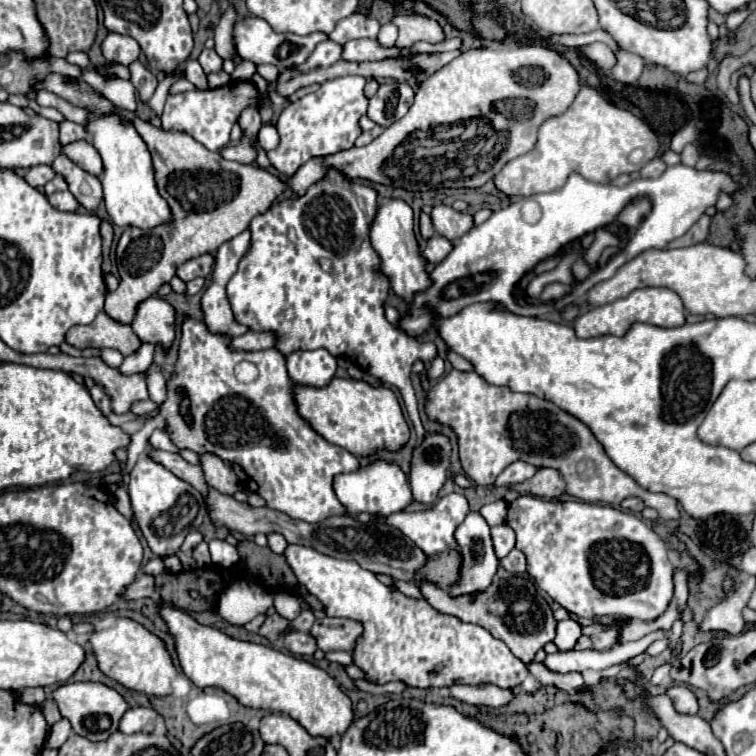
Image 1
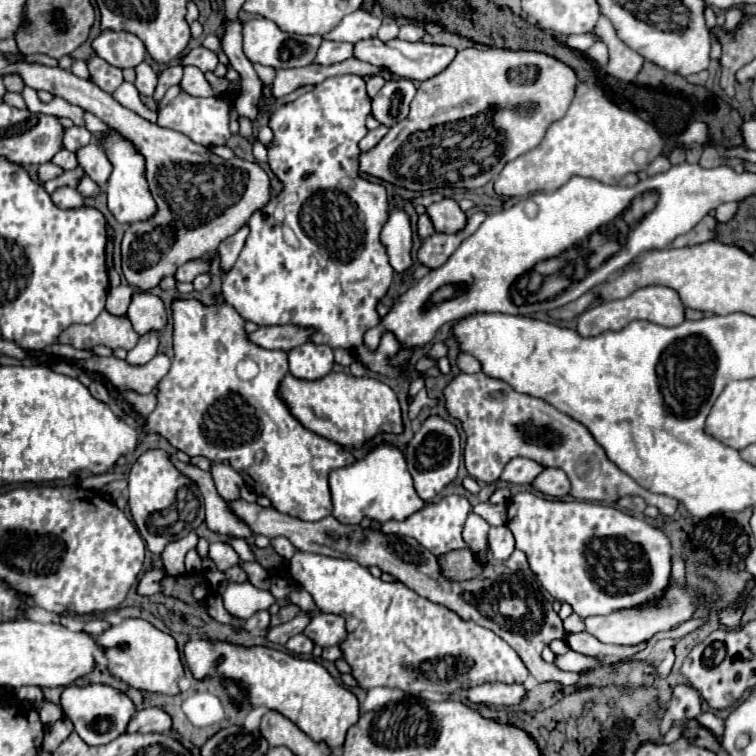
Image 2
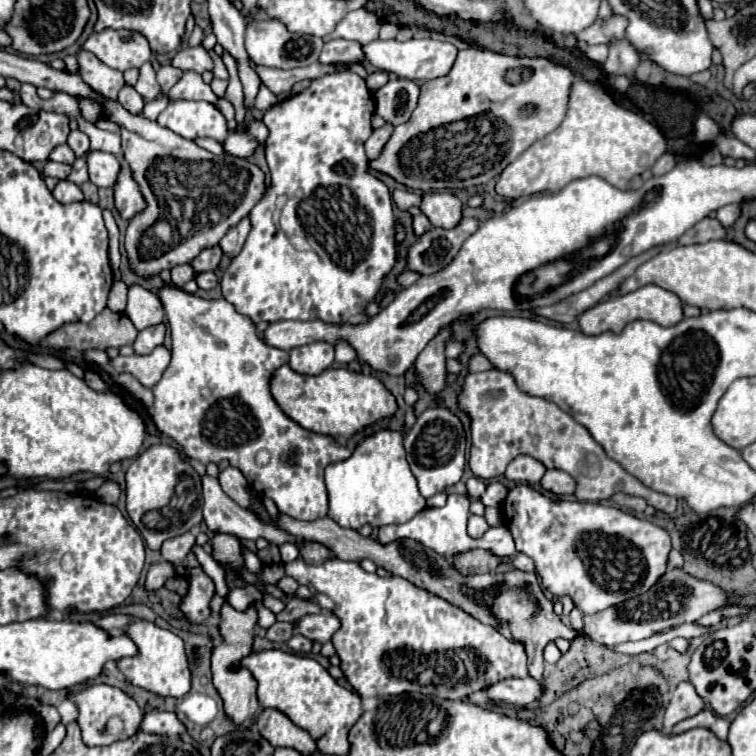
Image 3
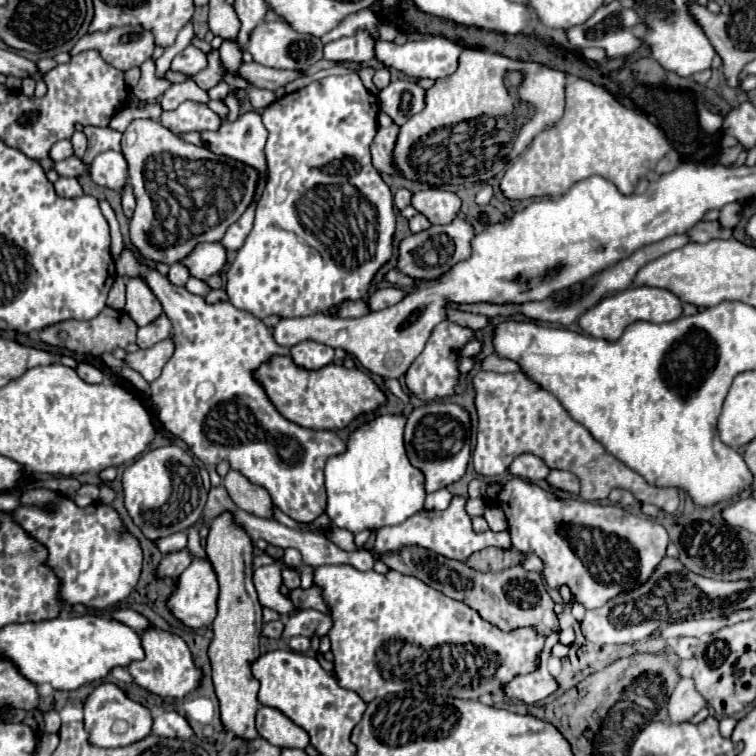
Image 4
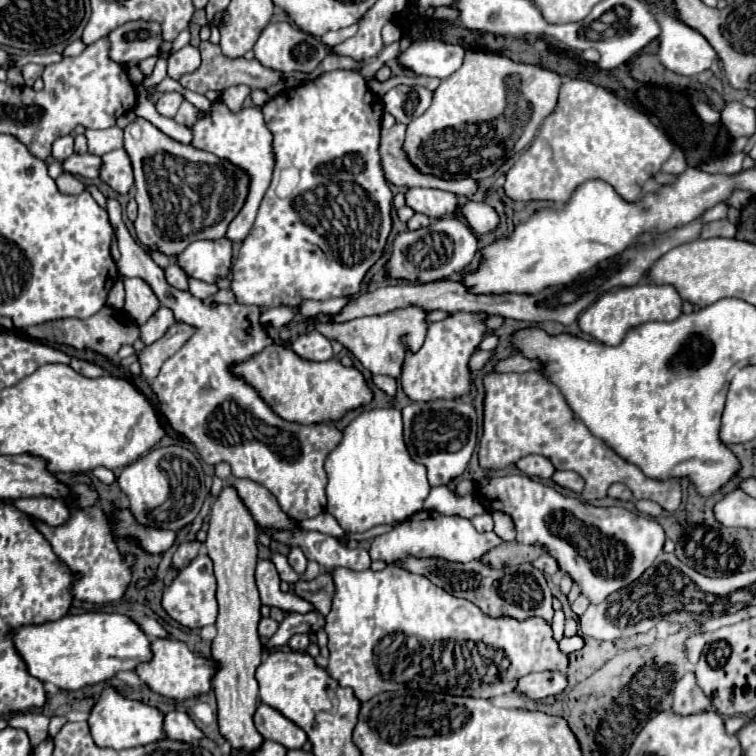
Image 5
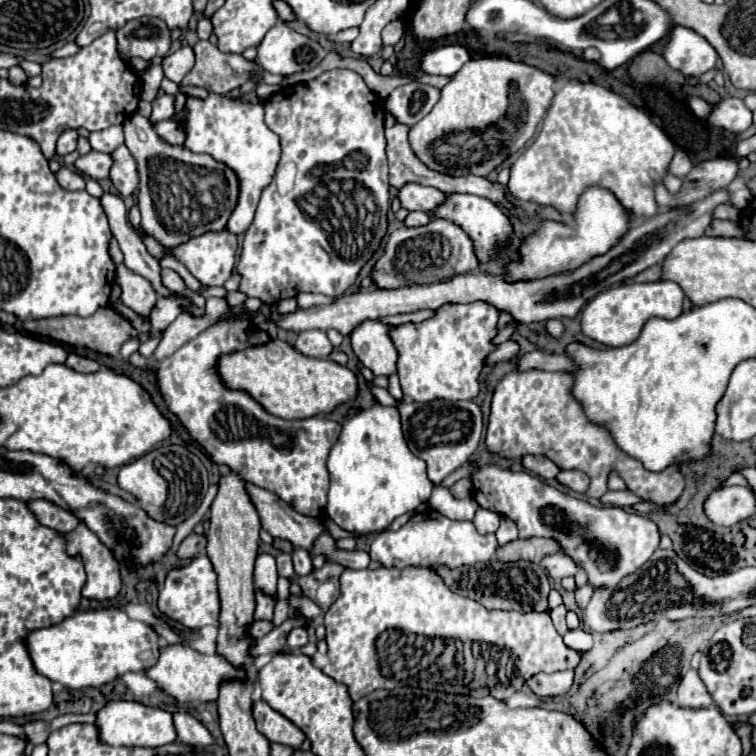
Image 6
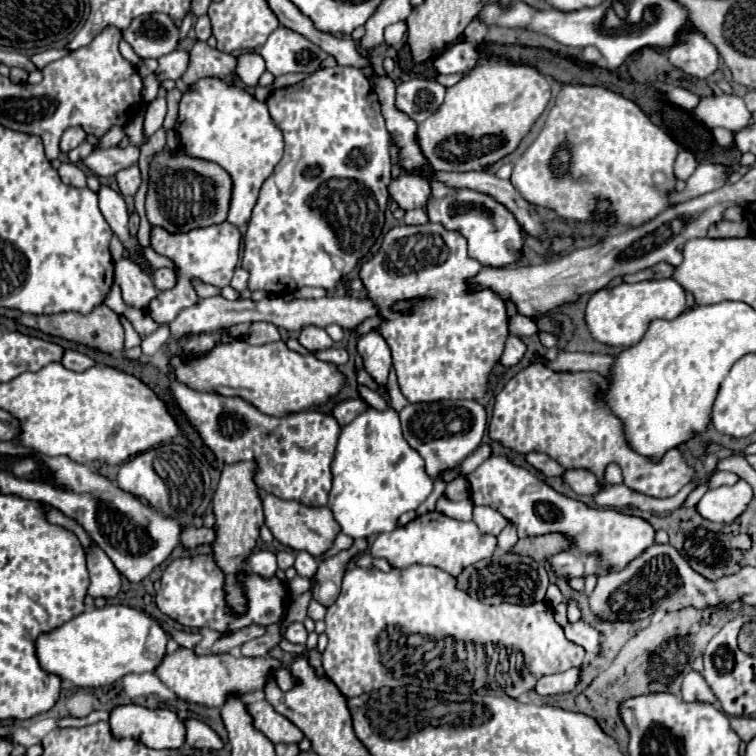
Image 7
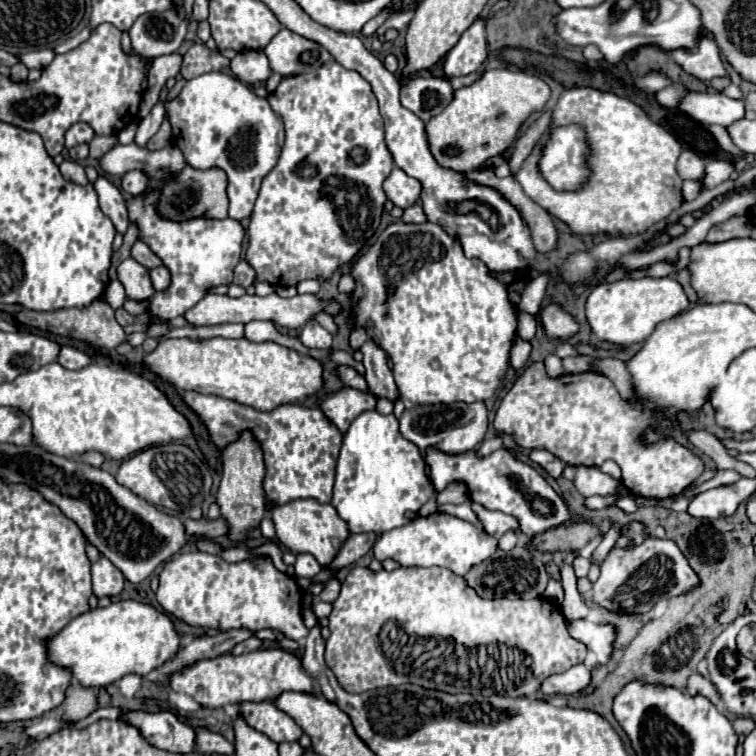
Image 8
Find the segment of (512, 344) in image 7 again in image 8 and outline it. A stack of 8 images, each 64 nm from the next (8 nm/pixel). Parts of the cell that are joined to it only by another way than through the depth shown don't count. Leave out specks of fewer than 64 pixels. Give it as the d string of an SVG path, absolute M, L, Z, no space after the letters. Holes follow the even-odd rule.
M516 338L514 346L510 350L510 364L512 364L512 368L514 370L522 368L528 362L530 354L532 354L532 344L526 342L526 340L522 340L522 338Z

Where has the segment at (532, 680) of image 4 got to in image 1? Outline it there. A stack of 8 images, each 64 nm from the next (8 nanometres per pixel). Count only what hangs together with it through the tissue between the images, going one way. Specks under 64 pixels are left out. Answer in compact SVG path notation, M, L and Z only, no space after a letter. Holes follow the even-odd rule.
M454 684L452 688L452 696L474 704L474 706L490 706L490 708L500 708L508 702L512 702L512 698L516 696L516 692L512 688L500 688L500 686L462 686L462 684Z

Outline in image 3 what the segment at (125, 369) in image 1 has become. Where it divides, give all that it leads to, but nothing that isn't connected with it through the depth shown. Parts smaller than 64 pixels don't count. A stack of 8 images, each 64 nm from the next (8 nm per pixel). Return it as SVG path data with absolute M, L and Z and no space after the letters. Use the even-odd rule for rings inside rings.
M162 322L160 326L150 326L146 330L138 332L138 338L134 342L134 352L136 354L150 354L156 346L164 342L166 336L166 324Z

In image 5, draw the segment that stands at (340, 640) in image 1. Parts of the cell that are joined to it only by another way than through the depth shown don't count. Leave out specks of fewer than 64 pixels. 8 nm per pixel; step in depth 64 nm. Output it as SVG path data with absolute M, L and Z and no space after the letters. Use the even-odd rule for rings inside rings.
M290 612L284 622L278 626L276 634L272 638L266 638L264 644L262 644L264 651L262 652L261 661L265 661L269 655L266 650L272 650L272 648L282 648L292 634L298 634L298 632L316 632L318 628L324 626L324 616L318 616L318 612L310 612L310 614L296 614L296 612Z

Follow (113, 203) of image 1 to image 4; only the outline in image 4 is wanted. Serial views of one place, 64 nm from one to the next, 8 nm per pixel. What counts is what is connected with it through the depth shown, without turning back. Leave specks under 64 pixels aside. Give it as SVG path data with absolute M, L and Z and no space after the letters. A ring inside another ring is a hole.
M126 184L126 188L122 190L122 208L124 208L124 214L126 214L128 218L132 218L134 208L136 208L136 200L134 200L134 194L132 194L130 184Z

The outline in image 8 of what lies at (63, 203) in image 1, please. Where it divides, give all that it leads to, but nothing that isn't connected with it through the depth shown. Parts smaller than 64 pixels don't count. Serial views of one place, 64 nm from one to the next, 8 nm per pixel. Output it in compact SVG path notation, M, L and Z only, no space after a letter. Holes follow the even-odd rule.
M64 160L64 162L60 164L60 172L62 172L62 176L64 176L66 180L70 180L70 182L76 182L76 184L80 184L80 186L86 186L86 184L88 184L88 178L86 178L86 174L84 174L82 164L78 164L78 162L74 162L74 160Z

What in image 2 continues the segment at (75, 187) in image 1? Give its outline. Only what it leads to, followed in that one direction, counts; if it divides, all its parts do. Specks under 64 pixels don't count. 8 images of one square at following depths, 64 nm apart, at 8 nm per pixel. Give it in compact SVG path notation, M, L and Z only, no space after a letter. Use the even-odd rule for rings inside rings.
M60 148L60 152L54 154L52 162L58 164L60 168L64 168L64 170L72 170L72 168L78 164L78 162L76 162L76 154L70 152L70 150L64 150L64 148ZM84 176L82 182L78 184L78 190L82 196L96 196L100 192L100 186L96 186L88 176Z

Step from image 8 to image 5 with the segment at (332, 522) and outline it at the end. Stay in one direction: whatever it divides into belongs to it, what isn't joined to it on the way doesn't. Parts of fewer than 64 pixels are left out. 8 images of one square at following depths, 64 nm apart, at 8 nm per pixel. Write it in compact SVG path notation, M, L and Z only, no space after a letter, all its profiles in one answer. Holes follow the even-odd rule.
M232 480L232 486L236 486L238 496L244 500L258 526L272 526L272 530L300 530L300 524L280 510L280 504L264 486L252 480Z

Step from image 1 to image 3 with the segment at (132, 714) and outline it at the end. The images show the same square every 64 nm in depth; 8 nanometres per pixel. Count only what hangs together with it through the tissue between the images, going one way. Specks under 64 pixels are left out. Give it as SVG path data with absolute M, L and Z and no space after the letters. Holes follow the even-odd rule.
M146 712L142 722L142 732L160 734L160 736L182 736L186 726L178 720L176 712Z

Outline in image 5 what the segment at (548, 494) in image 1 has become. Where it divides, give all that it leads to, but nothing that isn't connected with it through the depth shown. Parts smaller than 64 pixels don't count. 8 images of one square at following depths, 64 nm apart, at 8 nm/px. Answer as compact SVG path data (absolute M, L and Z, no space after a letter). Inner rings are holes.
M556 472L552 476L552 480L564 488L570 488L572 492L578 492L578 494L584 488L584 478L580 478L580 474L576 474L576 472Z

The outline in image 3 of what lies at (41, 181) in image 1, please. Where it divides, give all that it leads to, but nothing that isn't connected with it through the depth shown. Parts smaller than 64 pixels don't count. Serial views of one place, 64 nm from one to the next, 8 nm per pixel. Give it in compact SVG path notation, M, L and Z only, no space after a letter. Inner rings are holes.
M46 162L44 174L46 176L54 176L54 178L68 178L68 174L72 172L72 164L62 164L62 162Z

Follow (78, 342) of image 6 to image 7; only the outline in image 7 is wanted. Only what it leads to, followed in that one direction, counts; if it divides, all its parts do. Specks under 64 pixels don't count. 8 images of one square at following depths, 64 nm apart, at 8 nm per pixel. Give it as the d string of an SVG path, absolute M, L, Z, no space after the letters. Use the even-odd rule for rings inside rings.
M100 304L96 306L96 310L92 310L92 314L22 314L20 316L20 324L28 326L28 328L34 328L34 330L40 330L40 332L46 332L46 334L52 334L52 336L58 336L58 338L66 338L66 340L72 340L72 342L78 342L78 344L86 344L86 346L92 346L92 348L98 348L102 352L108 352L108 354L114 354L114 352L120 352L124 348L124 328L118 320L118 314L112 312L106 304Z

